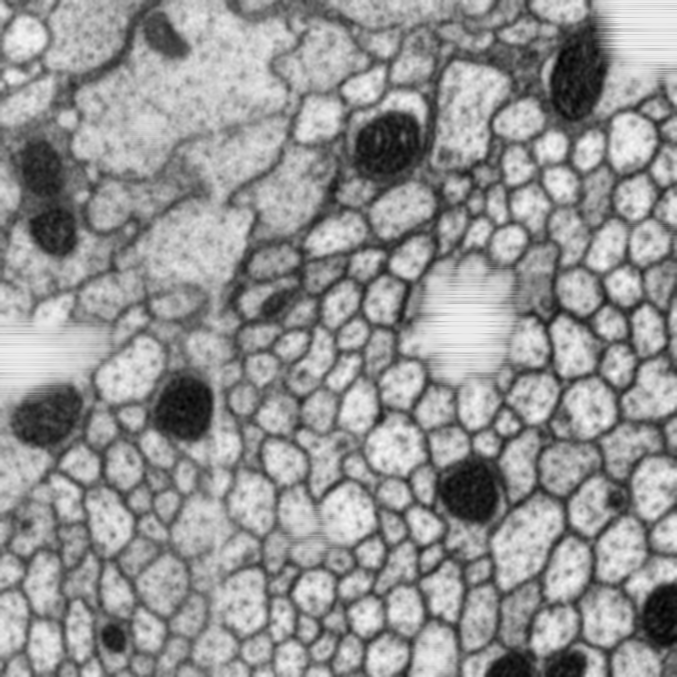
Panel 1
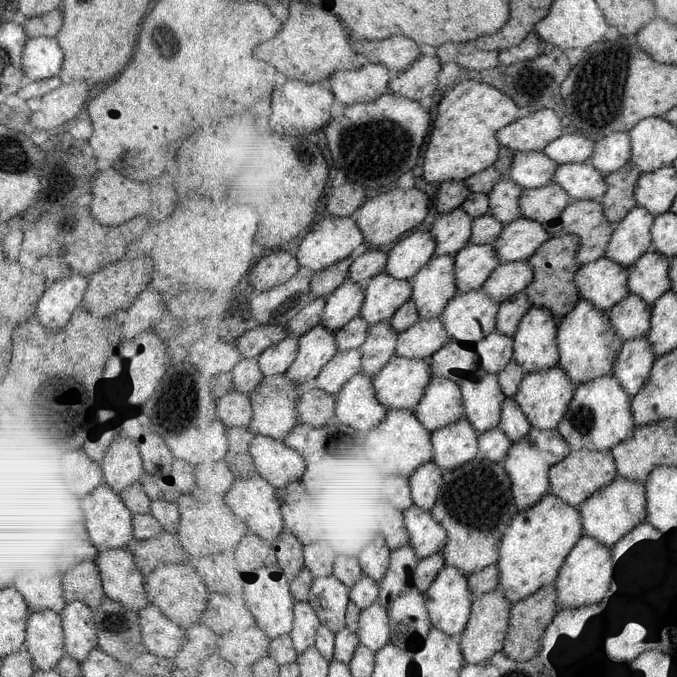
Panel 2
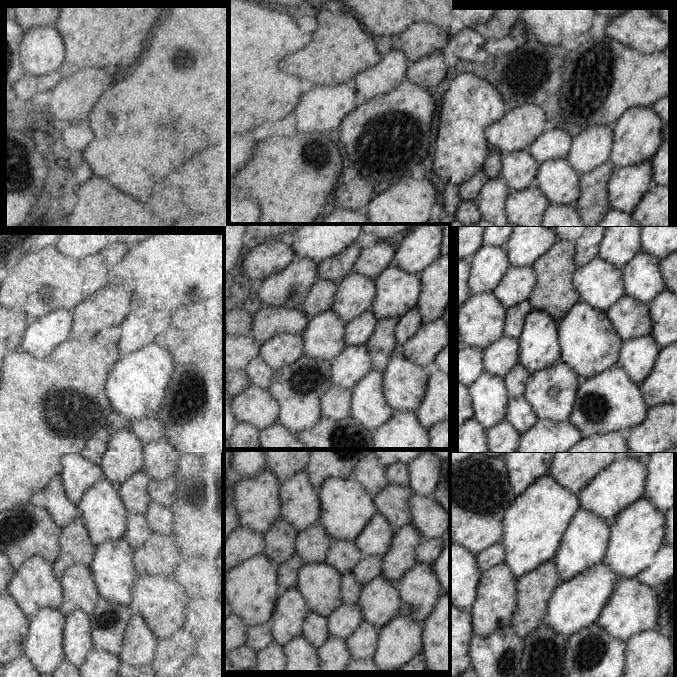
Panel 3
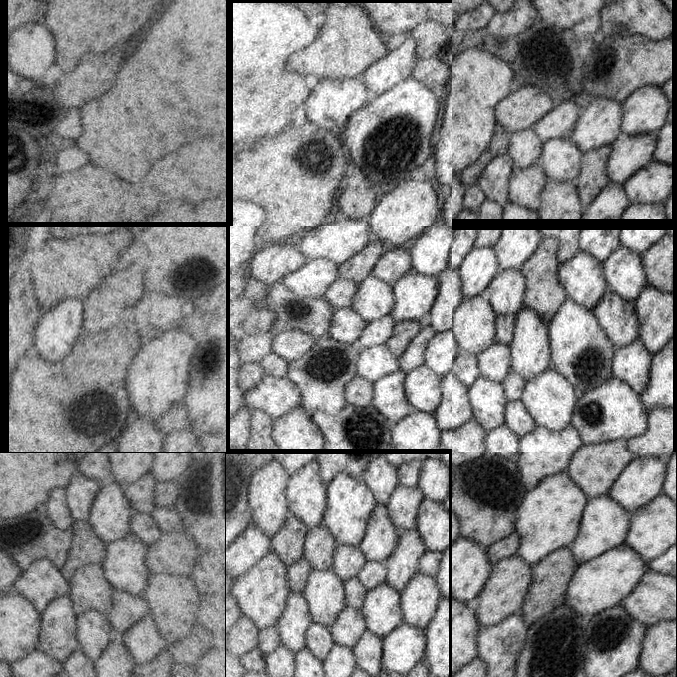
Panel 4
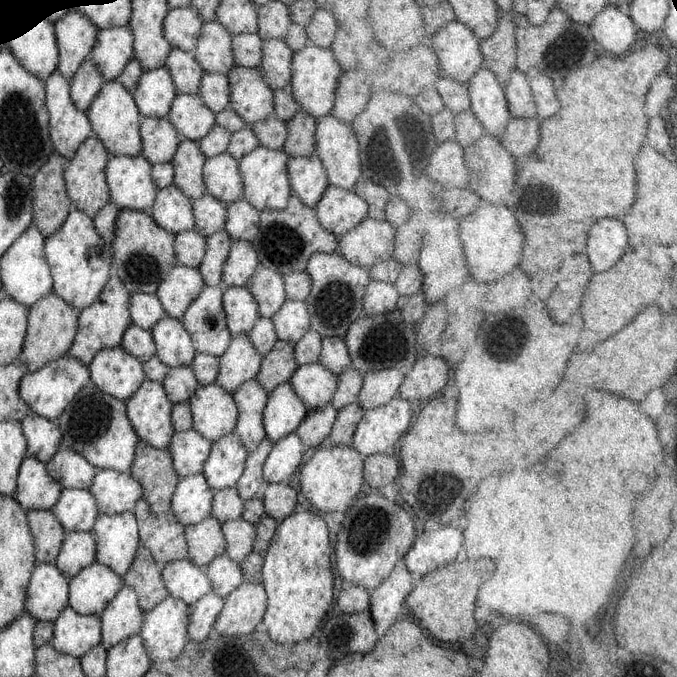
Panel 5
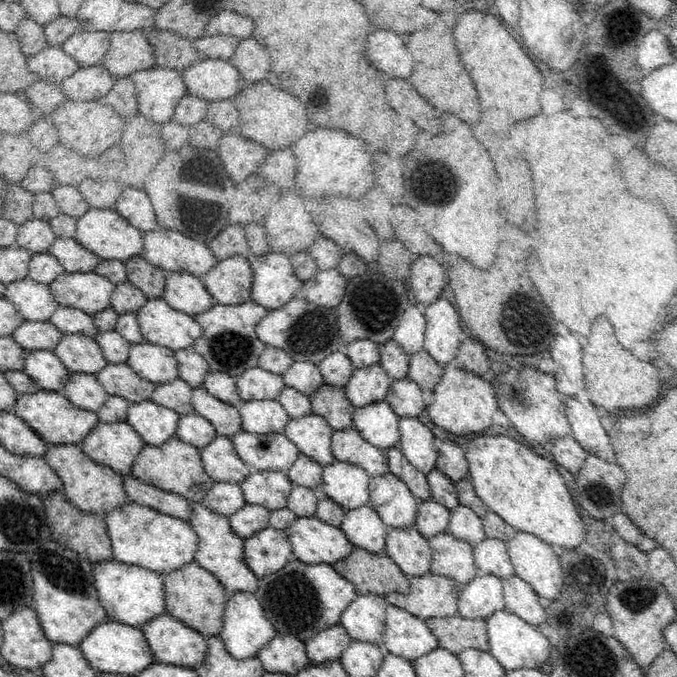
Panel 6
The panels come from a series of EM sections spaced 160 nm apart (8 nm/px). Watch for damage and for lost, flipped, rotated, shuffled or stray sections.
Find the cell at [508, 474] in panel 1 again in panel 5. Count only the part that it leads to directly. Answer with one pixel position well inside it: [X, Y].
[100, 324]

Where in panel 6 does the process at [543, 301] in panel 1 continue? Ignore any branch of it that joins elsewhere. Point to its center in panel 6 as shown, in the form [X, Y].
[375, 577]

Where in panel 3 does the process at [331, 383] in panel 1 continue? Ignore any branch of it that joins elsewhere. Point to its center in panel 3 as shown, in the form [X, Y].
[354, 364]

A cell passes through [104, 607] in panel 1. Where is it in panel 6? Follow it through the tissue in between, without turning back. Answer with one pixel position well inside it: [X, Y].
[158, 91]

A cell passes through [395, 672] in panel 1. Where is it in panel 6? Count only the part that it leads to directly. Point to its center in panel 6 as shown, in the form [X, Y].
[43, 369]

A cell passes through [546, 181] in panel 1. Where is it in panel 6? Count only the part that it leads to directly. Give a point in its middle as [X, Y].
[483, 599]

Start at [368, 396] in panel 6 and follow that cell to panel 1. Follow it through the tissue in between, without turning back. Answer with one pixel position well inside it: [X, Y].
[343, 303]

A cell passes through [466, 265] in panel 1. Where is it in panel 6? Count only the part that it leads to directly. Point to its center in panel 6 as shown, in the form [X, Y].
[388, 498]

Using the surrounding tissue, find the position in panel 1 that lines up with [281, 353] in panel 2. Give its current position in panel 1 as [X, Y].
[292, 348]

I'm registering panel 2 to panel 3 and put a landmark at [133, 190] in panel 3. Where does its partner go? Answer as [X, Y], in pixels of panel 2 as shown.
[133, 176]

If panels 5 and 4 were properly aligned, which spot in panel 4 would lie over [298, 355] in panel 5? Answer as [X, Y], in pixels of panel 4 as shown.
[390, 332]

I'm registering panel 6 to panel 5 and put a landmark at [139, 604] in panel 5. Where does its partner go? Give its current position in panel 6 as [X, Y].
[474, 648]

